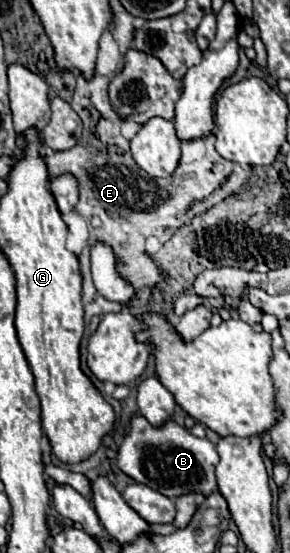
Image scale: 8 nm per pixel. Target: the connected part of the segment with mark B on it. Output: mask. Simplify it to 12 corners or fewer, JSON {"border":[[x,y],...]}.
{"border":[[144,416],[118,468],[172,500],[216,490],[218,452]]}

